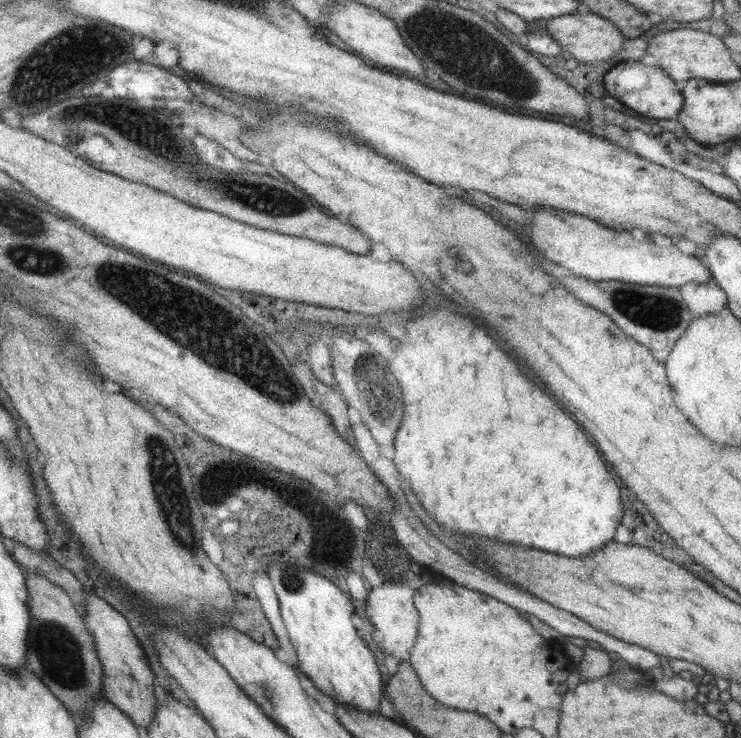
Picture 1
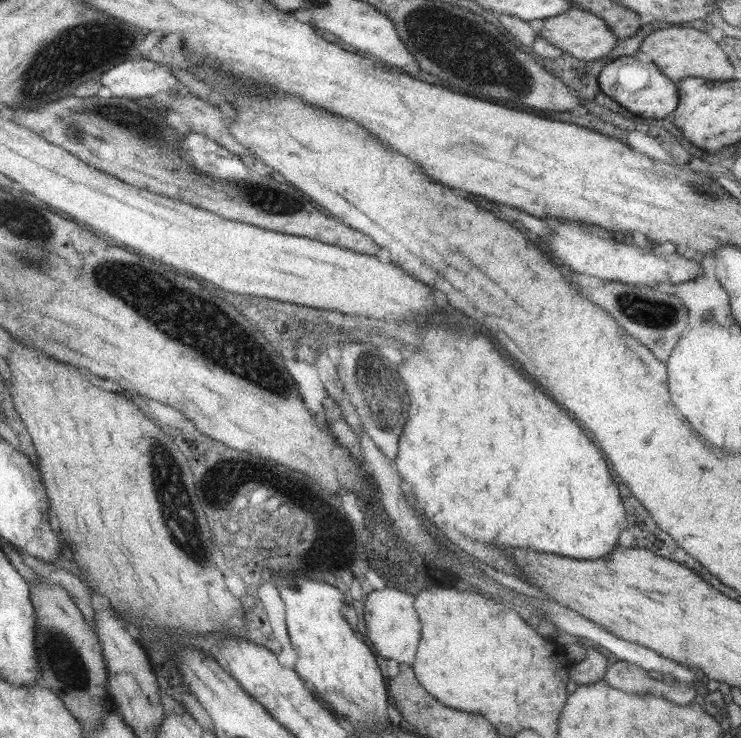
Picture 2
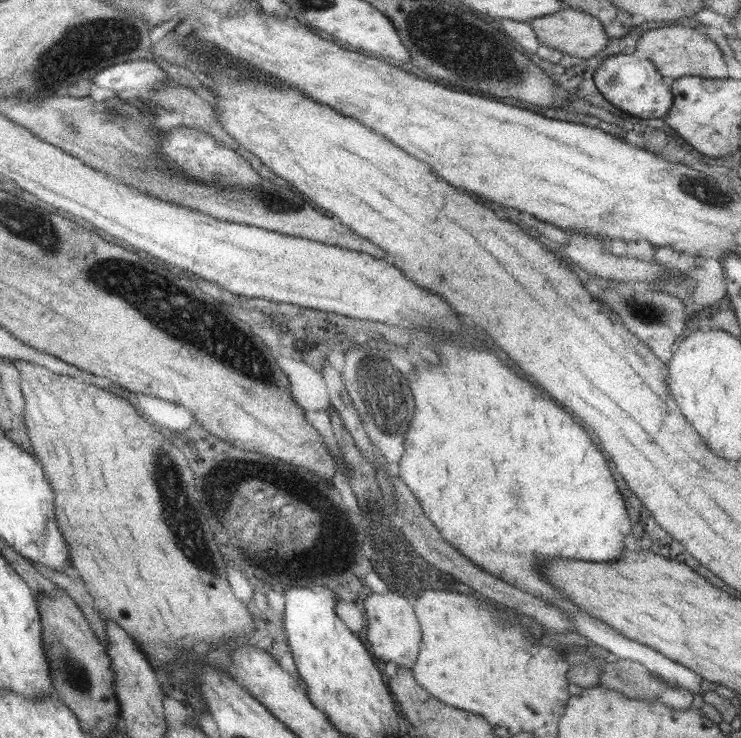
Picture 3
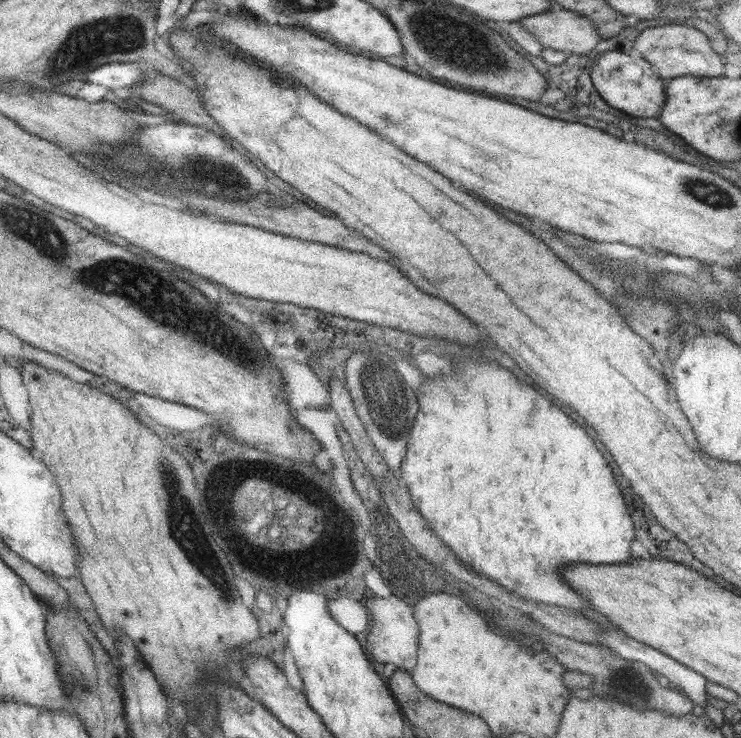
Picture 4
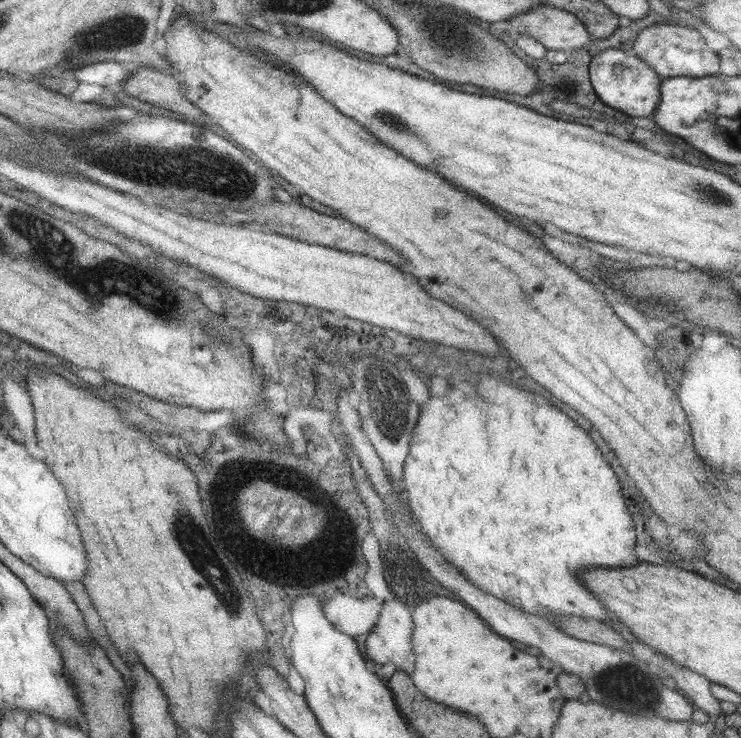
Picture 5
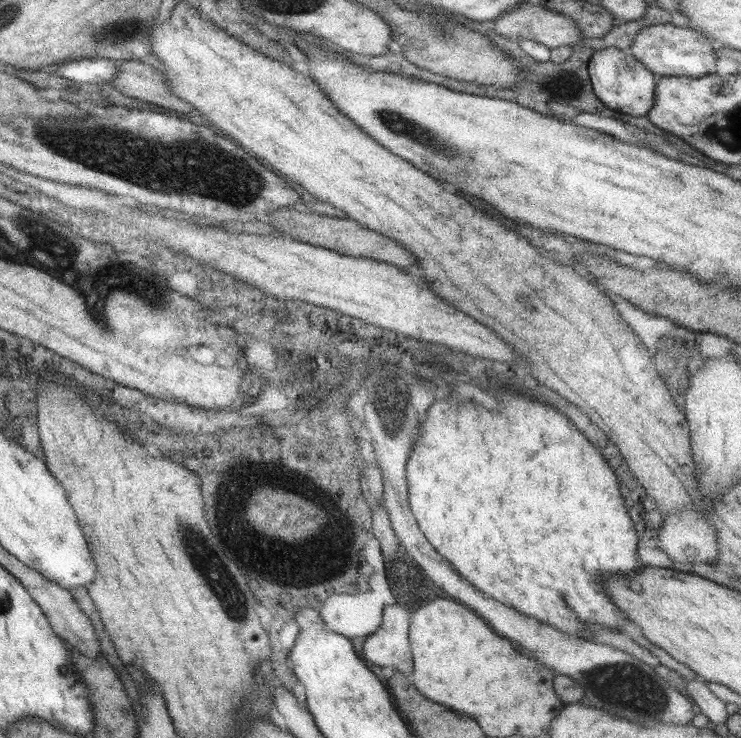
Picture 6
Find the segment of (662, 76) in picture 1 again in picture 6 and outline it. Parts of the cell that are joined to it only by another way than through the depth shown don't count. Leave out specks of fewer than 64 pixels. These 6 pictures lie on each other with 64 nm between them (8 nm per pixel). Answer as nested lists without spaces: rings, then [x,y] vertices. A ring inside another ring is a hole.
[[[616,47],[603,48],[589,59],[589,76],[595,95],[612,110],[620,110],[634,118],[644,117],[652,108],[658,80],[634,55]]]

